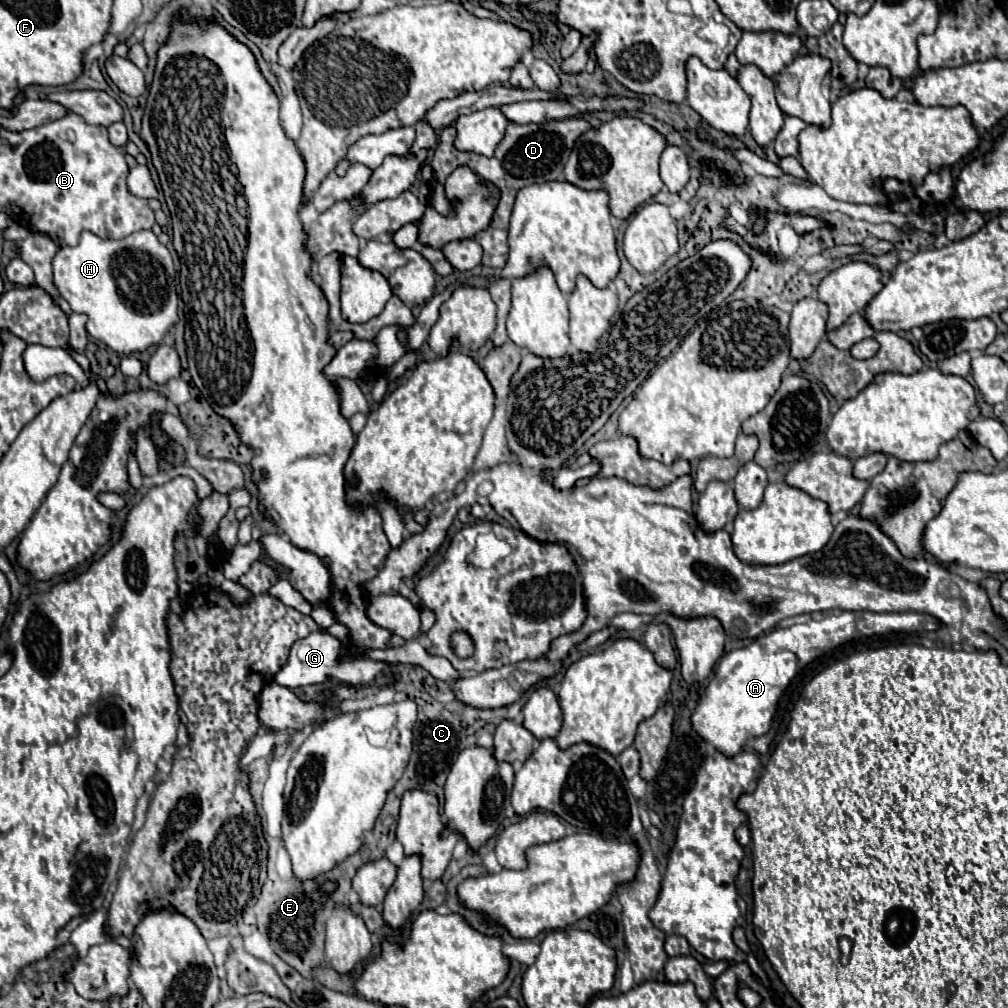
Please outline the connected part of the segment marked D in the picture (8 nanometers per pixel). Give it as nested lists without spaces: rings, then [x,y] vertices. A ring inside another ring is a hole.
[[[565,118],[565,120],[549,120],[543,124],[515,124],[511,122],[507,126],[507,132],[503,140],[497,144],[497,150],[491,158],[473,154],[473,152],[461,152],[455,148],[457,130],[453,126],[443,128],[439,134],[439,144],[433,152],[433,158],[429,160],[429,166],[433,170],[433,178],[429,180],[429,206],[433,206],[443,216],[453,216],[455,208],[453,202],[445,196],[445,182],[451,176],[451,172],[459,166],[469,166],[483,182],[493,184],[499,190],[499,202],[493,214],[493,220],[487,230],[481,230],[475,240],[483,246],[483,266],[501,270],[507,264],[509,258],[509,244],[507,244],[507,230],[509,230],[509,216],[513,210],[515,194],[519,188],[529,184],[541,184],[551,180],[563,180],[563,168],[569,158],[569,152],[573,148],[573,142],[589,128],[591,124],[585,118]]]

